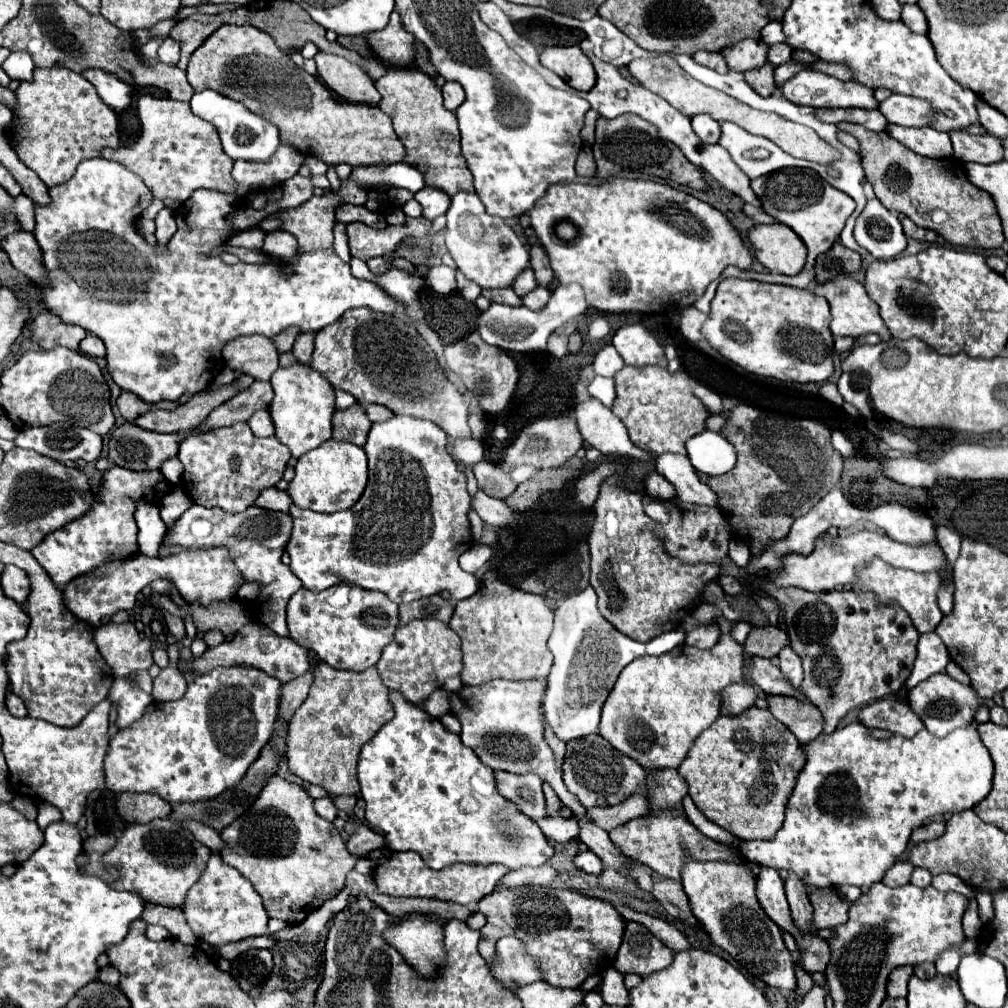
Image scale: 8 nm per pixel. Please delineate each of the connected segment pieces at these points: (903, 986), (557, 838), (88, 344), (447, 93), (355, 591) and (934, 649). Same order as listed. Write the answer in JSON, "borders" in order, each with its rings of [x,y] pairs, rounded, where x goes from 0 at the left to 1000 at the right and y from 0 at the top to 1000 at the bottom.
{"borders":[[[[896,958],[884,964],[882,974],[880,974],[880,986],[884,990],[892,990],[892,988],[900,988],[900,974],[906,968],[906,960],[904,958]]],[[[543,810],[541,813],[531,813],[537,821],[537,825],[543,829],[543,833],[549,835],[564,835],[574,829],[574,819],[570,812],[547,812]]],[[[86,331],[86,333],[82,335],[82,339],[78,341],[78,347],[80,347],[82,351],[90,353],[90,355],[102,355],[102,353],[104,353],[104,343],[102,343],[102,339],[100,339],[96,333],[92,333],[92,331]]],[[[443,81],[439,85],[439,99],[441,99],[441,107],[451,111],[459,103],[459,99],[461,99],[459,87],[453,81]]],[[[350,581],[346,587],[344,601],[326,599],[322,587],[295,585],[285,599],[285,621],[287,633],[291,633],[297,641],[309,645],[318,657],[330,663],[342,663],[348,667],[360,667],[374,659],[376,647],[390,635],[390,629],[396,621],[396,605],[394,599],[388,597],[380,587],[360,585]]],[[[914,629],[912,641],[910,641],[910,655],[906,659],[906,667],[900,673],[900,681],[906,683],[914,675],[918,675],[924,669],[938,667],[938,661],[941,659],[941,647],[936,639],[932,629]]]]}

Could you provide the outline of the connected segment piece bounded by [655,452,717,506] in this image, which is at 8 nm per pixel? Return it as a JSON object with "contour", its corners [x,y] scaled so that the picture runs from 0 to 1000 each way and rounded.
{"contour":[[[666,448],[654,450],[650,456],[650,466],[670,482],[670,488],[678,498],[711,502],[707,486],[703,486],[693,470],[684,460],[678,460],[678,456],[682,456],[682,452]]]}

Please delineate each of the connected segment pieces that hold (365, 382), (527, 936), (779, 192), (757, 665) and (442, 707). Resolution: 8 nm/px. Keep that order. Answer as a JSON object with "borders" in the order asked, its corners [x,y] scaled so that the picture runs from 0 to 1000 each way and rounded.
{"borders":[[[[368,306],[344,308],[332,321],[313,331],[313,347],[307,363],[316,367],[330,385],[352,393],[356,401],[380,401],[390,411],[428,417],[447,435],[467,433],[461,395],[441,375],[430,347],[412,323],[402,321],[390,312]]],[[[525,879],[505,885],[491,881],[473,897],[473,903],[483,909],[483,917],[477,921],[479,931],[491,935],[509,927],[519,933],[523,944],[537,952],[541,972],[553,980],[570,982],[582,968],[598,966],[606,960],[620,923],[620,913],[606,897],[578,889],[570,883]]],[[[783,167],[767,173],[753,175],[745,179],[745,187],[755,198],[757,208],[767,214],[771,220],[787,226],[787,230],[797,238],[801,246],[801,260],[799,266],[789,272],[789,274],[777,274],[777,272],[765,272],[765,270],[749,270],[749,268],[735,268],[729,264],[721,264],[715,272],[715,276],[751,276],[757,280],[769,280],[769,282],[781,282],[781,284],[791,284],[791,286],[801,286],[805,284],[807,278],[807,262],[809,256],[814,250],[820,250],[826,240],[832,236],[832,230],[838,224],[838,218],[844,214],[848,208],[848,200],[834,188],[826,187],[822,181],[818,181],[811,171],[801,169],[801,167]]],[[[747,653],[743,663],[745,663],[743,671],[759,688],[775,688],[775,690],[799,694],[797,687],[793,683],[785,683],[785,677],[777,671],[777,667],[769,659],[765,659],[765,655]]],[[[432,685],[424,696],[420,698],[420,704],[426,706],[430,712],[438,712],[439,708],[445,706],[445,688],[443,685]]]]}

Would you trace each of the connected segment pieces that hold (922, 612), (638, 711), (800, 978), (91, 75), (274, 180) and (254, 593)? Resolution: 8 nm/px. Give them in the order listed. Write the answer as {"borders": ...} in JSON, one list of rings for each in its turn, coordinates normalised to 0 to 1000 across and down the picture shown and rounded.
{"borders":[[[[872,554],[862,556],[860,562],[852,563],[850,567],[850,579],[840,581],[840,585],[848,585],[848,587],[864,587],[868,591],[868,595],[872,595],[872,599],[888,599],[892,603],[896,603],[904,615],[906,621],[912,627],[926,627],[932,621],[932,615],[936,615],[936,609],[930,601],[930,587],[934,581],[934,573],[932,569],[924,569],[924,567],[904,567],[904,565],[896,565],[896,563],[884,563],[880,558],[874,558]]],[[[717,611],[711,613],[711,619],[714,633],[705,645],[693,645],[686,641],[686,645],[682,643],[680,647],[678,641],[672,641],[668,647],[656,651],[630,653],[614,669],[606,688],[598,698],[594,728],[620,750],[634,754],[634,758],[638,758],[638,762],[642,764],[672,762],[676,754],[680,754],[686,736],[689,736],[689,732],[713,710],[713,698],[715,698],[713,687],[721,679],[737,673],[737,641],[725,635],[725,619]]],[[[791,958],[791,982],[789,982],[787,994],[789,994],[793,988],[797,988],[799,984],[803,984],[803,982],[805,982],[805,978],[807,978],[807,972],[805,972],[805,968],[803,968],[799,962],[795,962],[795,960]]],[[[94,67],[84,69],[82,75],[96,87],[96,93],[100,95],[100,99],[104,99],[106,105],[110,105],[110,109],[120,111],[130,103],[130,87],[116,75]]],[[[283,143],[277,145],[277,149],[271,153],[267,161],[253,163],[253,161],[235,159],[231,165],[231,177],[237,183],[235,190],[241,196],[251,187],[263,188],[263,187],[275,185],[281,179],[287,179],[289,175],[293,175],[299,163],[301,163],[301,155],[293,147]]],[[[245,577],[245,579],[241,579],[241,583],[237,583],[237,587],[235,587],[235,593],[237,595],[253,595],[255,591],[257,591],[257,579],[251,579],[251,577]]]]}

